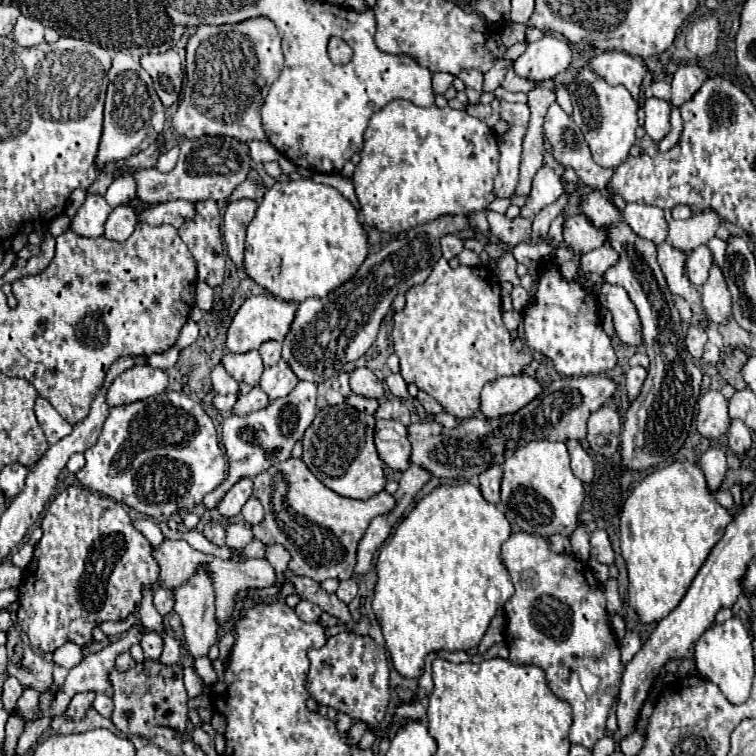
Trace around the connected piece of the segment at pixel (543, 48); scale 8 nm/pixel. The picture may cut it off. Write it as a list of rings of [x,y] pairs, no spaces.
[[[544,35],[540,41],[530,43],[528,49],[514,61],[514,71],[518,77],[542,85],[566,71],[570,61],[572,49],[568,41],[558,35]]]

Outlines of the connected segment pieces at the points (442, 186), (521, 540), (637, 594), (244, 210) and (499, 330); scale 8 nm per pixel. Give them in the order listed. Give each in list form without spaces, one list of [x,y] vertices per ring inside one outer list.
[[[396,99],[372,115],[364,133],[362,163],[356,165],[352,183],[362,207],[362,219],[378,231],[398,233],[398,227],[410,231],[440,215],[470,215],[486,209],[496,198],[493,191],[497,174],[498,139],[486,123],[464,109],[418,107],[406,99]]]
[[[524,531],[510,535],[500,557],[516,589],[504,607],[508,617],[508,659],[516,665],[538,665],[546,673],[550,689],[574,709],[570,743],[592,749],[604,737],[606,719],[624,673],[602,585],[584,563],[572,555],[552,553],[546,539]]]
[[[688,461],[672,463],[664,469],[650,473],[632,491],[620,515],[620,547],[630,575],[628,603],[636,609],[642,623],[658,623],[682,601],[692,579],[710,555],[712,547],[722,539],[724,529],[730,521],[732,515],[722,505],[718,505],[714,495],[708,491],[702,469]]]
[[[238,199],[228,203],[226,207],[226,213],[222,219],[222,235],[224,235],[228,255],[236,267],[242,267],[246,227],[254,219],[256,207],[258,203],[254,199]]]
[[[442,257],[436,261],[430,277],[420,283],[420,285],[414,285],[406,291],[406,305],[404,309],[396,311],[394,313],[394,331],[392,331],[392,345],[394,345],[394,353],[400,357],[400,375],[404,377],[406,383],[414,383],[418,389],[426,391],[428,395],[432,395],[436,401],[440,401],[440,405],[446,409],[446,413],[454,415],[456,419],[464,421],[464,419],[470,419],[478,409],[480,409],[480,391],[486,383],[498,379],[498,377],[504,377],[504,375],[520,375],[522,367],[528,365],[532,361],[532,355],[528,351],[514,351],[512,349],[512,339],[510,339],[510,331],[504,327],[502,323],[502,311],[500,311],[500,283],[496,281],[496,273],[490,271],[488,267],[456,267],[452,269],[448,265],[448,261]]]

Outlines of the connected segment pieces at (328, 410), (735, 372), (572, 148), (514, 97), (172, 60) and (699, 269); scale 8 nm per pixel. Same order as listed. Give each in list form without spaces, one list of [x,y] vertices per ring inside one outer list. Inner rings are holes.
[[[348,403],[324,407],[304,433],[306,467],[332,491],[352,499],[370,499],[380,493],[390,479],[390,469],[380,461],[374,447],[374,417],[352,409]]]
[[[742,349],[730,351],[730,353],[724,357],[724,361],[722,361],[720,375],[722,375],[732,387],[736,387],[736,389],[746,389],[746,387],[748,387],[748,385],[744,383],[744,379],[742,379],[742,373],[740,373],[746,361],[748,361],[748,355],[746,355]]]
[[[552,103],[552,105],[548,107],[546,117],[544,117],[544,139],[550,143],[554,159],[556,159],[564,169],[572,167],[572,169],[576,171],[576,175],[582,179],[582,183],[588,185],[588,187],[592,187],[592,189],[596,189],[596,187],[598,187],[598,189],[606,189],[606,185],[608,185],[608,181],[610,181],[614,169],[604,169],[604,167],[600,167],[600,165],[596,165],[596,163],[592,161],[588,143],[584,141],[584,133],[582,133],[580,127],[574,123],[574,119],[572,119],[568,113],[562,111],[562,107],[560,107],[558,103]]]
[[[503,87],[497,88],[497,97],[500,99],[506,100],[508,102],[523,102],[527,103],[527,94],[526,93],[510,93],[506,91]]]
[[[168,49],[166,53],[156,55],[144,55],[140,59],[140,65],[148,71],[148,75],[154,81],[154,89],[158,97],[162,99],[164,107],[170,107],[180,97],[182,87],[182,61],[174,49]]]
[[[706,245],[696,247],[690,257],[688,257],[688,277],[694,285],[704,285],[704,281],[708,279],[708,271],[712,267],[712,253]]]

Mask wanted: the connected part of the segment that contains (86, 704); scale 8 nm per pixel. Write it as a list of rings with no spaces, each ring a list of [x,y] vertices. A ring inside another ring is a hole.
[[[94,691],[76,693],[76,695],[72,697],[72,701],[70,701],[70,705],[66,707],[64,717],[72,719],[72,721],[80,721],[80,719],[84,719],[86,711],[88,711],[88,709],[92,707],[92,703],[94,703],[94,697],[96,697],[96,693],[94,693]]]

